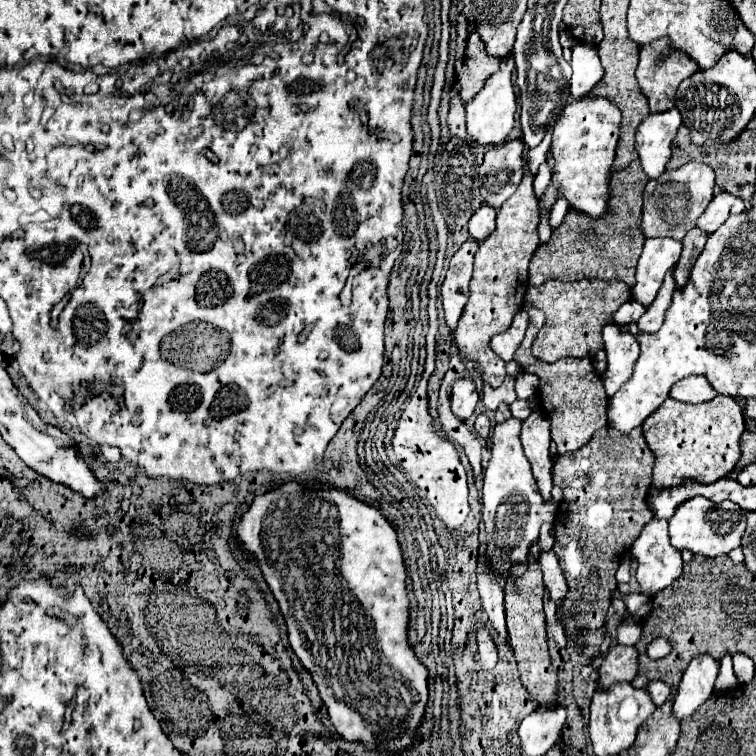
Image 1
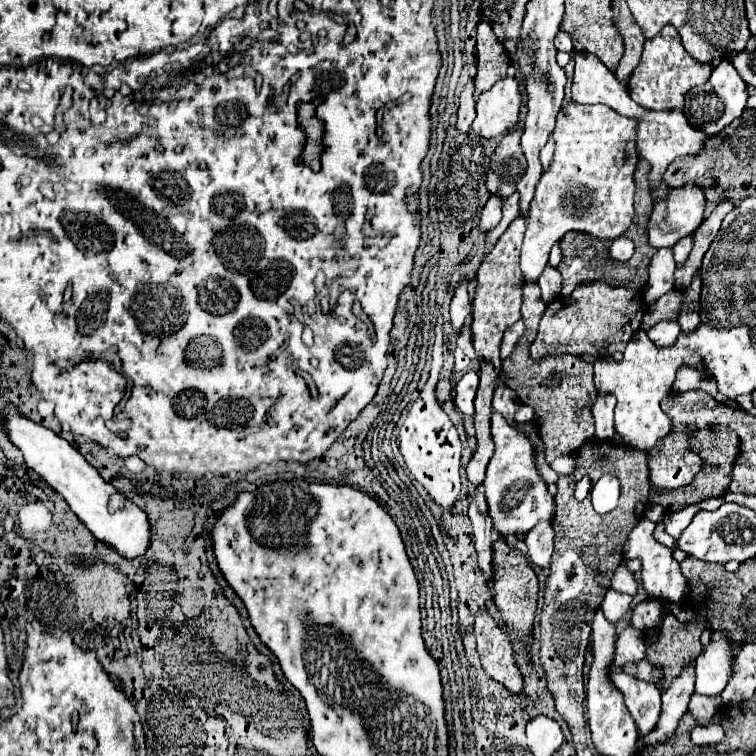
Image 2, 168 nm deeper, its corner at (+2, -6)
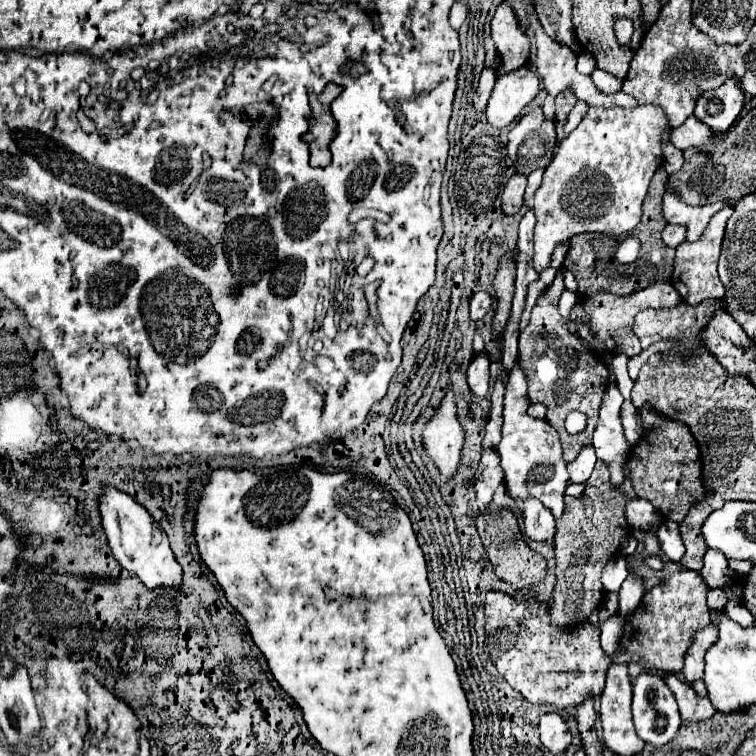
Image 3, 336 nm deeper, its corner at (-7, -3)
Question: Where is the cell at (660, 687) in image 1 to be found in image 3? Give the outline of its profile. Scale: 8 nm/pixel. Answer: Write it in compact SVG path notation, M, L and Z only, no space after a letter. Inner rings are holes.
M641 673L633 685L633 723L639 739L651 745L667 745L681 727L681 713L675 701L675 695L667 687L665 679L659 673Z

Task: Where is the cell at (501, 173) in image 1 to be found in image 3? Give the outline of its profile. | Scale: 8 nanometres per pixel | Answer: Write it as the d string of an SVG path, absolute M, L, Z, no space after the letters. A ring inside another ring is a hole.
M543 109L527 111L509 133L509 157L515 171L529 175L539 167L547 167L555 153L555 121Z

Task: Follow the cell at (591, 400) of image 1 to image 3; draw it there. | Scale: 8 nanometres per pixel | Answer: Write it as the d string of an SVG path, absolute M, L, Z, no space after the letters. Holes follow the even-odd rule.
M559 271L555 283L551 285L551 291L547 291L547 295L543 295L543 299L539 299L539 303L533 307L531 319L519 335L519 363L529 381L529 399L533 403L547 403L547 421L559 431L565 451L563 457L567 463L571 463L577 459L583 447L591 445L593 429L599 417L601 397L609 383L609 371L603 357L583 347L581 341L569 331L565 319L559 315L557 303L563 291L563 273ZM569 411L583 411L589 417L587 429L583 433L569 435L565 431L565 417Z

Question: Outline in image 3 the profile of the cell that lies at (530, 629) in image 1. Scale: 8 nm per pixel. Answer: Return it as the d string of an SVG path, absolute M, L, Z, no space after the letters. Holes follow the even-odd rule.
M487 505L483 511L477 513L477 531L479 531L479 537L483 541L485 553L487 553L489 561L491 561L491 565L501 581L511 583L519 591L521 587L537 583L545 577L545 571L547 571L545 557L527 545L521 529L519 529L517 517L513 515L511 509Z

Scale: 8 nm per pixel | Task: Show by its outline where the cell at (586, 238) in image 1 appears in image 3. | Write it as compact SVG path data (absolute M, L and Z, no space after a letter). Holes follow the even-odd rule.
M661 167L659 171L655 171L655 175L651 179L651 187L643 199L641 221L633 231L633 235L637 239L641 239L641 253L633 263L623 265L615 259L615 251L617 251L615 237L583 233L583 235L575 235L571 239L571 249L567 253L563 267L575 275L575 279L579 283L579 293L583 297L599 293L599 291L607 291L607 293L615 293L615 295L631 295L631 293L641 291L657 281L669 281L671 271L673 271L675 249L667 247L661 239L661 231L667 225L667 221L663 217L663 209L661 209L663 195L665 195L665 181L667 181L667 171Z

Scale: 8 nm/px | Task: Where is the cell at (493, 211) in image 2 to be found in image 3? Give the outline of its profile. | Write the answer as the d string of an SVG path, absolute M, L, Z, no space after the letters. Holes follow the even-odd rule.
M513 175L509 179L509 183L505 187L505 193L503 193L503 211L507 215L519 213L519 209L523 207L525 187L527 187L527 177L525 175Z

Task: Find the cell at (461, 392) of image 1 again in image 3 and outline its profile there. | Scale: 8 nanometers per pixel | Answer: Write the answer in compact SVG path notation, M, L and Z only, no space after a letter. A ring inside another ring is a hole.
M479 353L473 357L473 361L469 363L467 369L467 381L471 391L477 397L485 397L489 391L489 355L487 353Z

